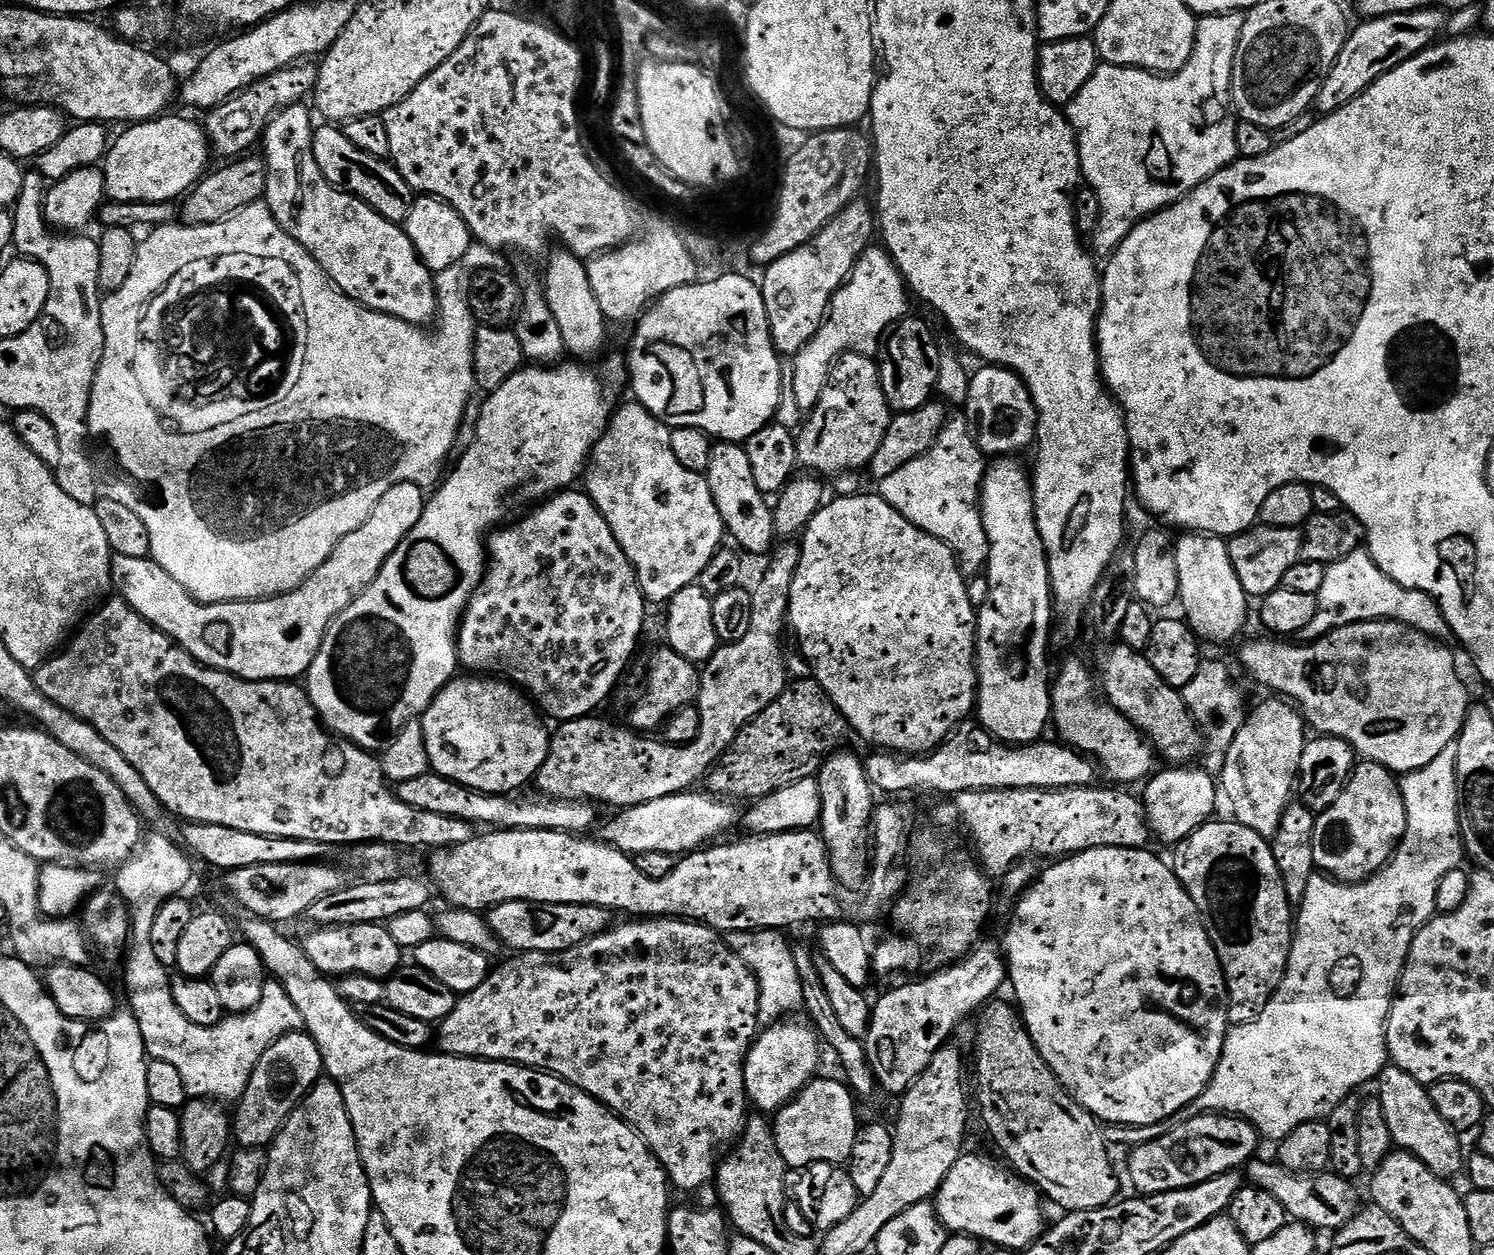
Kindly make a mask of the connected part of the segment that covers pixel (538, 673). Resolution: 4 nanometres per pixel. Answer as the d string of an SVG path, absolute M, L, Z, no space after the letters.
M565 490L547 497L543 503L533 507L523 518L493 531L487 537L486 552L486 567L483 576L472 592L472 597L468 599L468 607L464 609L460 627L456 633L456 655L459 663L463 667L465 664L472 671L469 673L487 674L492 678L507 680L509 684L527 694L545 717L553 716L556 722L577 720L583 716L593 715L597 711L596 707L615 690L616 683L619 682L620 675L624 672L624 667L631 662L632 655L636 652L636 639L644 632L644 607L646 607L644 594L636 582L636 572L632 569L632 563L618 546L606 518L602 518L598 506L594 506L587 492Z

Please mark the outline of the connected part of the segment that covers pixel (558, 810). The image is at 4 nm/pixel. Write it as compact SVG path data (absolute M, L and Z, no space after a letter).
M429 770L422 774L418 778L410 778L409 781L402 781L397 783L394 788L396 797L402 802L406 802L406 806L414 806L418 810L430 810L434 814L446 814L446 818L458 818L459 820L465 820L467 824L473 826L479 826L479 824L485 824L483 827L488 830L503 830L505 828L513 828L514 830L554 830L555 832L571 832L573 834L588 834L592 827L595 829L596 824L596 812L598 812L597 805L589 804L586 800L549 800L547 798L535 798L536 800L515 800L517 797L512 794L497 794L495 792L475 792L473 788L467 788L462 786L458 782L454 782L450 778L440 776L438 773Z

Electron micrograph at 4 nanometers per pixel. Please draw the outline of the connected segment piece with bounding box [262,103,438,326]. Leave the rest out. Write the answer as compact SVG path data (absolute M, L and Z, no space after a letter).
M298 103L281 108L268 123L262 137L262 159L268 174L264 196L274 218L282 226L282 230L290 234L290 238L294 238L315 258L333 285L364 308L417 326L427 325L427 320L428 323L435 321L438 309L433 273L420 261L416 247L401 225L382 218L382 214L375 212L366 202L326 182L322 170L318 170L318 162L312 149L313 113L308 113L304 107L303 103Z

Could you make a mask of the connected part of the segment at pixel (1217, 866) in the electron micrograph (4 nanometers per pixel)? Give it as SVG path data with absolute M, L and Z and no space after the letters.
M1213 819L1211 822L1203 824L1198 830L1194 830L1194 834L1190 834L1179 844L1175 845L1176 852L1170 859L1170 867L1176 873L1177 878L1182 882L1182 886L1190 894L1190 898L1194 902L1194 906L1198 906L1200 917L1204 920L1204 925L1208 931L1210 942L1214 946L1214 950L1220 959L1220 965L1224 971L1224 985L1228 988L1228 998L1226 1007L1228 1009L1228 1023L1235 1026L1237 1024L1245 1024L1251 1020L1256 1020L1258 1014L1262 1014L1262 1010L1266 1006L1266 1002L1270 1002L1270 998L1278 990L1278 986L1282 982L1282 978L1286 974L1286 966L1290 958L1290 950L1292 949L1292 933L1294 931L1294 905L1289 902L1286 894L1286 886L1282 886L1282 874L1278 874L1278 862L1274 862L1274 854L1272 853L1272 845L1267 839L1258 834L1254 834L1254 830L1250 830L1246 826L1237 824L1235 819L1228 820Z

